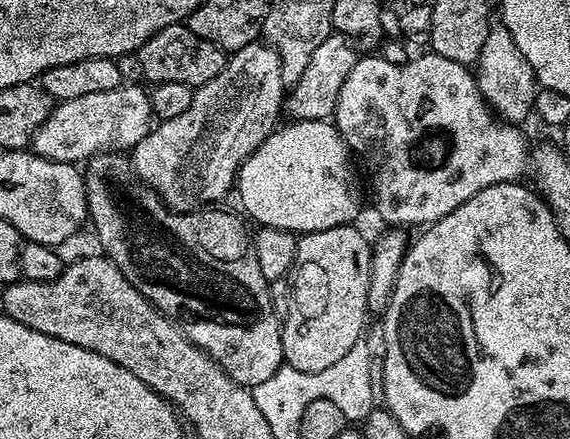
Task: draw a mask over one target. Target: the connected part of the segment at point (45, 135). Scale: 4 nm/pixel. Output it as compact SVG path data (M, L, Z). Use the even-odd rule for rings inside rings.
M122 85L109 92L92 92L59 102L31 137L30 149L42 158L86 163L94 154L130 152L153 128L151 95L142 85Z

